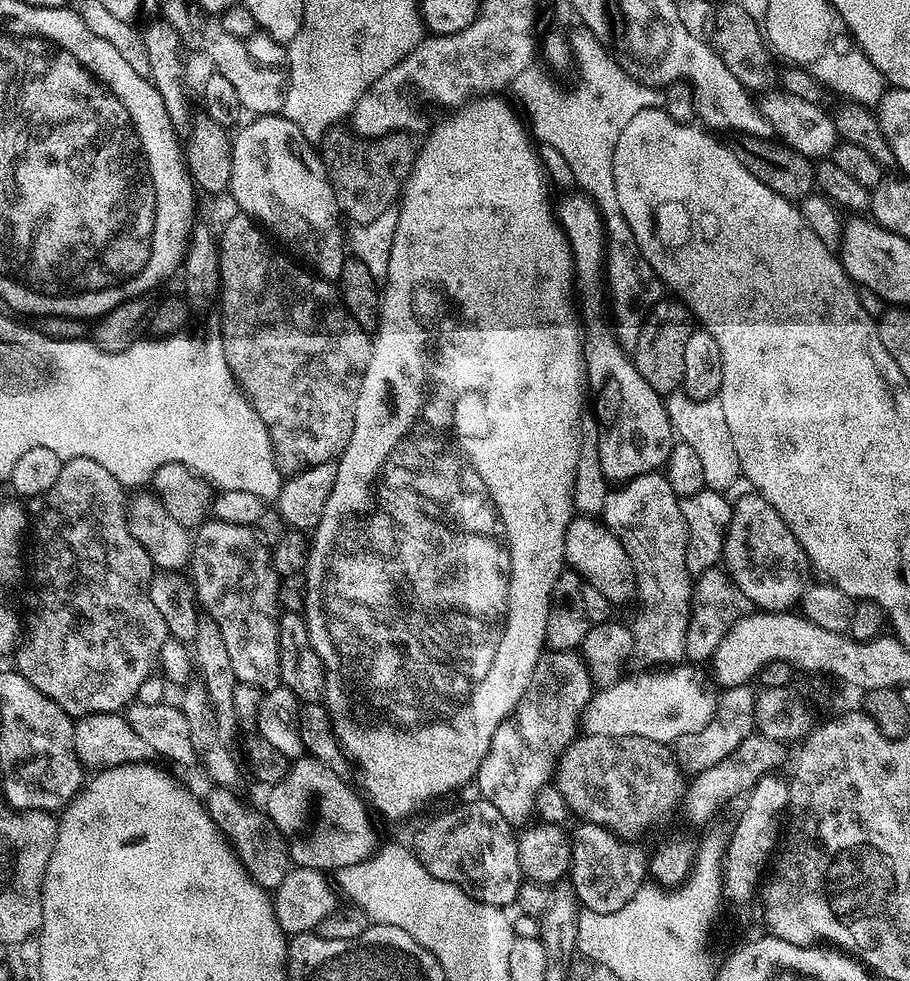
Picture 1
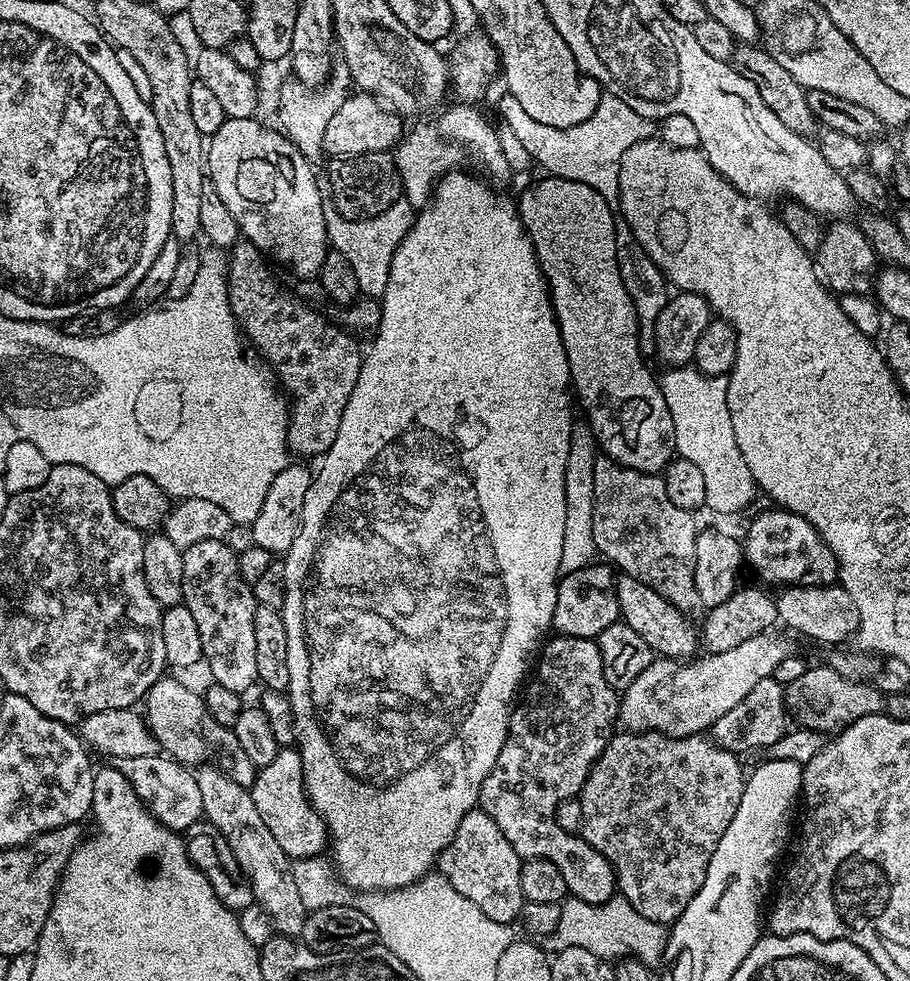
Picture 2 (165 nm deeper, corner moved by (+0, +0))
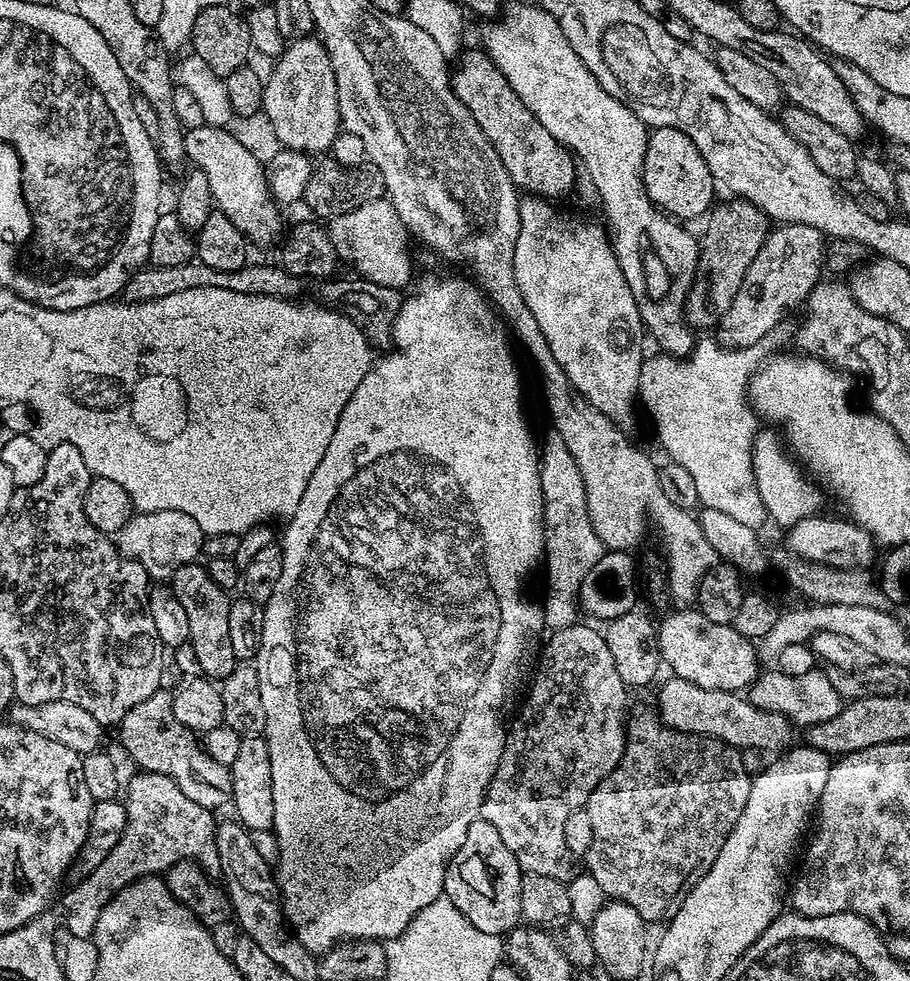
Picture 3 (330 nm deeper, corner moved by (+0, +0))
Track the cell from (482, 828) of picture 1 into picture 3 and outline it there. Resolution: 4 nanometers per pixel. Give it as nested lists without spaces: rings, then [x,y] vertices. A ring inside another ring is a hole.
[[[476,819],[470,822],[462,846],[454,854],[444,875],[443,895],[447,896],[462,914],[482,934],[503,937],[521,923],[520,903],[522,902],[522,878],[524,873],[518,866],[518,858],[510,854],[506,842],[490,822]]]

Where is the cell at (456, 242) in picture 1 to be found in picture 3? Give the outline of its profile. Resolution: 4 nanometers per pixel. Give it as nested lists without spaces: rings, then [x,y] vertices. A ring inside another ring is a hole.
[[[432,276],[422,281],[416,293],[409,295],[398,310],[392,335],[394,351],[373,363],[362,382],[358,382],[350,402],[346,402],[334,438],[330,438],[322,462],[310,474],[298,510],[287,521],[288,529],[282,539],[282,574],[269,600],[262,605],[262,642],[254,667],[260,677],[265,711],[262,735],[270,754],[274,798],[271,831],[276,833],[280,851],[280,859],[274,864],[275,880],[291,935],[313,954],[331,952],[341,942],[393,940],[408,929],[419,912],[442,895],[448,864],[458,846],[462,846],[470,822],[478,819],[484,795],[504,753],[504,711],[508,699],[515,694],[524,675],[525,680],[529,675],[542,644],[540,631],[546,628],[541,601],[532,597],[528,585],[532,571],[541,567],[544,554],[538,440],[532,437],[524,413],[524,388],[512,353],[513,341],[488,297],[468,280],[456,276],[439,280]]]

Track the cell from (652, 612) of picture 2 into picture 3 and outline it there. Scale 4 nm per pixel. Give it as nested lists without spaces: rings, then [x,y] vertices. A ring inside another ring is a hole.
[[[684,606],[681,612],[672,612],[664,621],[659,621],[656,629],[656,641],[660,647],[661,661],[669,668],[672,676],[682,678],[686,682],[694,682],[694,686],[706,690],[722,690],[723,692],[743,693],[758,675],[756,660],[758,661],[758,648],[751,640],[747,640],[731,624],[710,622],[695,607]]]

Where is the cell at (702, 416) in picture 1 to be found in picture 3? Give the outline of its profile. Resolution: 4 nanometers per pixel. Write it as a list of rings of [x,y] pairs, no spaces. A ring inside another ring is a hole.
[[[788,317],[783,319],[782,322],[778,322],[777,326],[774,326],[773,330],[770,330],[765,337],[760,338],[758,342],[751,346],[742,348],[724,348],[715,337],[709,336],[709,338],[700,337],[693,343],[692,353],[688,357],[674,357],[667,353],[655,353],[647,355],[644,359],[642,366],[639,368],[639,403],[644,409],[648,409],[648,412],[654,422],[658,438],[666,450],[667,456],[673,463],[686,468],[697,484],[697,491],[700,500],[700,504],[703,507],[721,511],[722,514],[727,514],[730,518],[737,519],[738,522],[745,523],[746,526],[750,526],[751,529],[760,530],[763,529],[763,524],[767,523],[767,512],[762,506],[761,495],[758,494],[757,483],[754,482],[753,472],[753,460],[752,460],[752,442],[753,438],[758,430],[758,420],[755,412],[752,411],[751,405],[748,402],[747,396],[747,384],[751,380],[752,373],[756,372],[757,369],[773,355],[779,355],[788,344],[795,343],[797,330],[799,323],[793,318]]]

